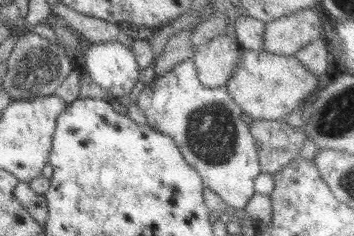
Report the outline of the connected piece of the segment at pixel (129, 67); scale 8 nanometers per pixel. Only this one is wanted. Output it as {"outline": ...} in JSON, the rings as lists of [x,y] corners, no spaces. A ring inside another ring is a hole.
{"outline":[[[119,42],[82,44],[89,77],[116,99],[129,96],[139,80],[139,64],[130,48]]]}

